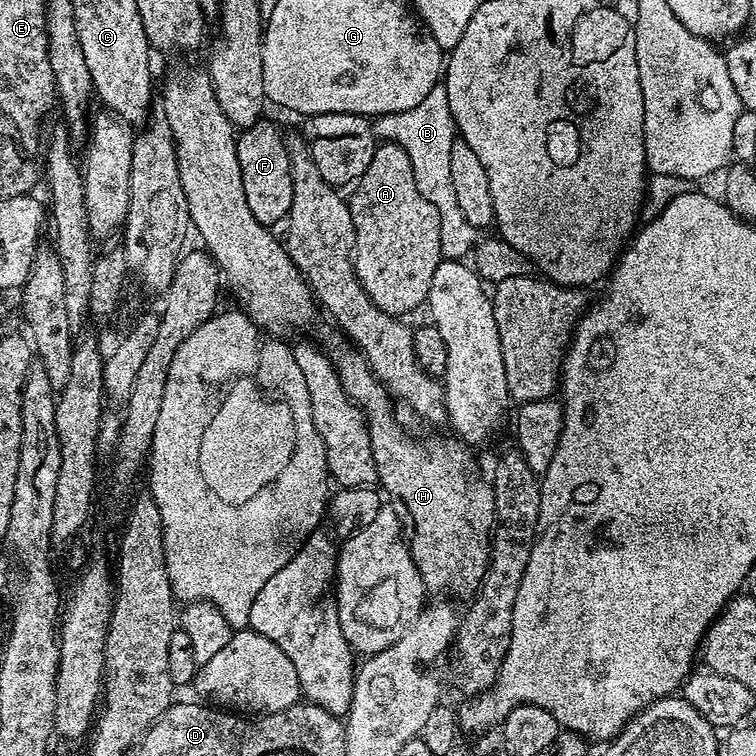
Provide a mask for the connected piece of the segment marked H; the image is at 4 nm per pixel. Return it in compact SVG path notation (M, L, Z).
M354 346L331 349L332 363L346 390L346 394L364 412L364 421L368 423L370 450L374 450L374 466L379 487L386 493L387 503L392 505L394 514L398 514L400 529L408 541L408 553L422 574L422 582L429 593L464 592L475 593L480 579L488 565L488 550L492 538L492 529L496 526L496 507L492 485L487 479L479 480L472 469L472 456L459 439L452 440L415 440L392 413L393 397L388 395L383 382L370 370L363 354Z

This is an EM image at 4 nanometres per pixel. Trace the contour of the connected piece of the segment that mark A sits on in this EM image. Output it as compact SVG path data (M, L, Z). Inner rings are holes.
M377 143L370 166L366 166L352 190L347 202L354 222L356 247L352 265L356 267L358 282L378 310L407 317L407 312L427 301L434 270L438 270L442 259L438 210L418 194L410 158L406 158L406 150L397 144Z

